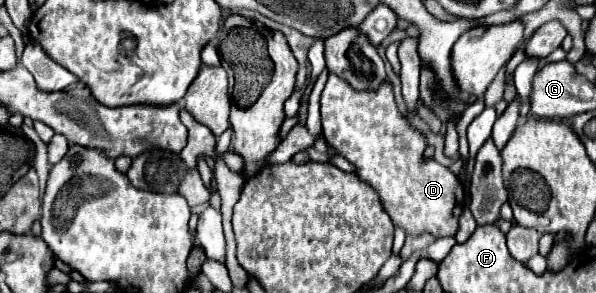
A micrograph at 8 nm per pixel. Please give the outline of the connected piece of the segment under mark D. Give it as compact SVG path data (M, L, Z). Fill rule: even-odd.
M330 74L320 104L326 142L354 164L360 180L378 192L382 208L394 226L402 228L408 236L432 234L440 238L456 234L458 218L464 210L464 188L446 166L424 156L428 146L426 136L410 124L406 114L400 114L390 80L374 92L362 92L352 90L348 82Z

